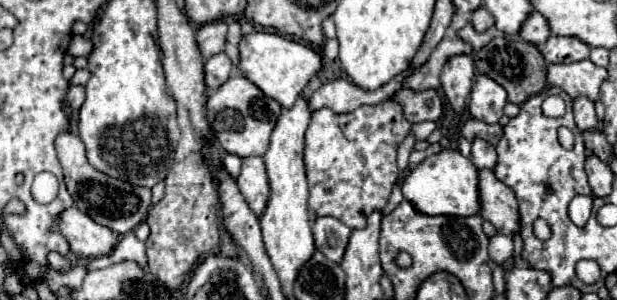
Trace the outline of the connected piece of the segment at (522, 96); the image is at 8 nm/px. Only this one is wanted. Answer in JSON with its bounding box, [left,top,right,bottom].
[475,34,547,106]

